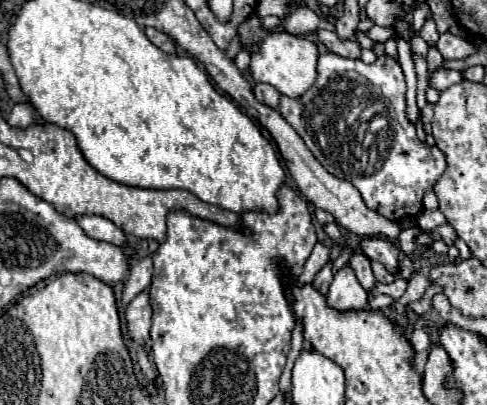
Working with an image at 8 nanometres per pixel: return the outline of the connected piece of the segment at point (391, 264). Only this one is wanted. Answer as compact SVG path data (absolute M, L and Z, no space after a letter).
M373 236L373 238L361 238L361 250L371 262L381 262L387 272L395 274L399 268L399 246L393 240Z

